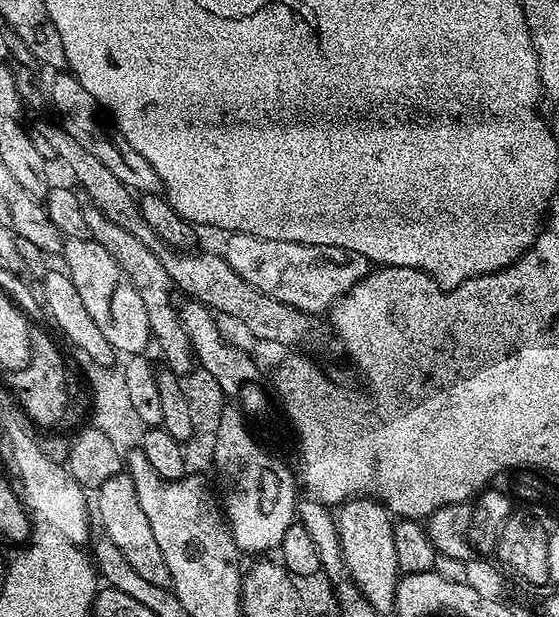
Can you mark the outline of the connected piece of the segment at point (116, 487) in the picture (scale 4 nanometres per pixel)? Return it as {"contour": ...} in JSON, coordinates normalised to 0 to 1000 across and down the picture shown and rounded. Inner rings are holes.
{"contour":[[[218,763],[190,776],[170,806],[168,825],[170,830],[172,825],[179,830],[179,844],[186,849],[184,869],[206,880],[211,893],[218,893],[225,912],[233,912],[233,919],[240,919],[240,925],[247,925],[247,932],[254,932],[254,938],[263,938],[267,945],[283,951],[306,950],[304,919],[297,919],[297,906],[290,906],[290,891],[275,874],[275,861],[268,861],[268,846],[261,843],[261,833],[247,815],[247,802],[240,797],[240,776],[233,776],[233,770]]]}

